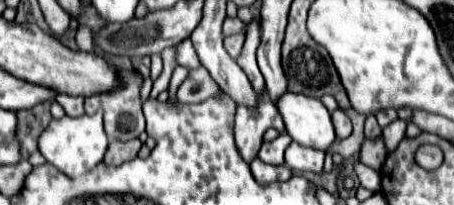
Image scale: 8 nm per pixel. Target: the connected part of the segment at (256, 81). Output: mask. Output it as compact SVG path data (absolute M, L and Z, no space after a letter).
M254 20L250 24L250 30L246 34L246 42L244 42L244 48L242 48L242 54L240 58L236 60L238 66L246 72L252 88L256 92L264 90L264 76L258 68L258 62L256 62L256 48L258 48L258 42L260 42L260 26L258 26L258 20Z

